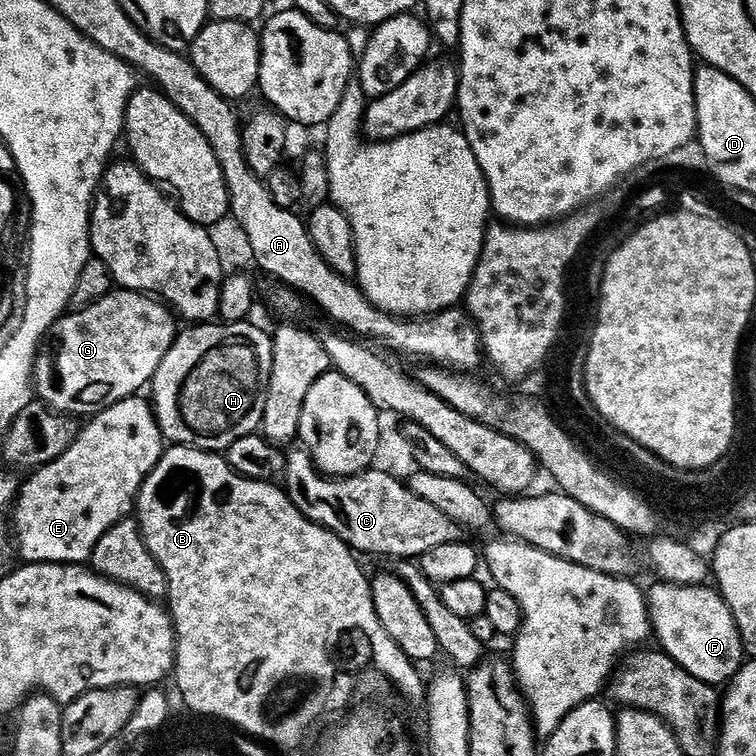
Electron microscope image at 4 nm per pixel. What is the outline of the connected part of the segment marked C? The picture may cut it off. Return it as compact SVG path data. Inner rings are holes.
M297 449L286 458L284 480L282 479L284 492L290 498L290 502L294 504L295 509L304 517L316 525L330 530L336 537L346 542L355 553L416 560L428 550L461 539L461 525L456 524L446 514L442 514L440 510L435 509L430 502L418 498L401 479L374 469L365 469L354 476L327 478L319 472L319 469L311 460L311 453L307 449Z

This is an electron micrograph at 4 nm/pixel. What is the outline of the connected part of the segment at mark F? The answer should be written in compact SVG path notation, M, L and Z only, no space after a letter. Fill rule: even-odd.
M663 582L657 583L657 585L657 588L652 593L649 591L646 597L652 631L655 639L660 639L659 647L694 678L713 686L727 685L736 676L736 671L746 663L746 653L744 644L740 641L740 631L734 614L728 609L728 604L723 596L712 586L699 584L682 586Z

